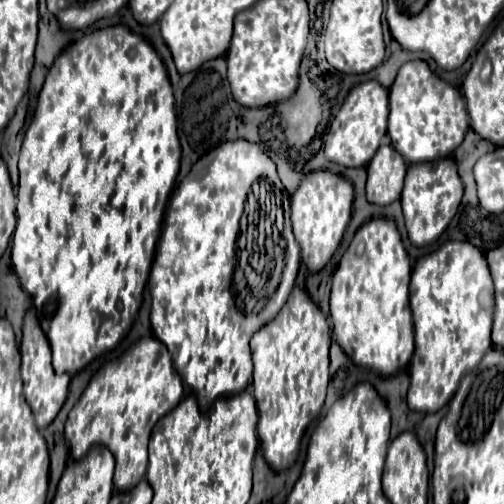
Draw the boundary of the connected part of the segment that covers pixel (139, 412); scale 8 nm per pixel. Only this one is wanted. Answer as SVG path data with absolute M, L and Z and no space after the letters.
M142 337L123 356L106 363L92 377L92 381L84 389L82 397L70 411L66 429L64 429L64 437L70 447L70 457L74 461L82 459L92 445L108 447L116 459L116 475L114 475L116 491L120 491L120 493L132 491L140 483L140 479L146 475L148 441L150 441L152 427L158 423L158 419L162 419L166 413L170 413L182 401L182 397L184 397L182 379L180 379L180 375L176 375L176 371L172 367L172 359L170 359L168 351L164 351L164 345L156 337Z

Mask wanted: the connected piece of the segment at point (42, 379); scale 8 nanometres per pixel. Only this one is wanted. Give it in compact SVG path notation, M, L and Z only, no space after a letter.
M34 311L26 313L24 319L24 327L22 327L22 345L20 345L20 353L22 353L22 379L24 379L24 397L28 401L28 405L32 407L32 413L36 417L36 425L38 429L46 429L54 417L58 415L58 411L62 409L66 395L68 395L68 385L70 385L70 375L56 375L52 369L52 353L50 353L50 345L48 339L34 315Z

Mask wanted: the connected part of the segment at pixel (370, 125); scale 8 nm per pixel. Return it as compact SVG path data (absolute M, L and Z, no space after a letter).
M366 81L356 85L338 115L334 117L328 133L324 135L324 153L328 161L342 167L368 167L370 159L378 151L388 125L388 89L378 81Z

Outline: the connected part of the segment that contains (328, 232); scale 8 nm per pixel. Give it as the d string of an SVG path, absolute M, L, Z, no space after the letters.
M330 171L308 173L296 193L292 195L292 227L296 241L302 249L302 261L312 271L318 273L326 267L334 251L338 249L346 225L352 215L352 183Z

